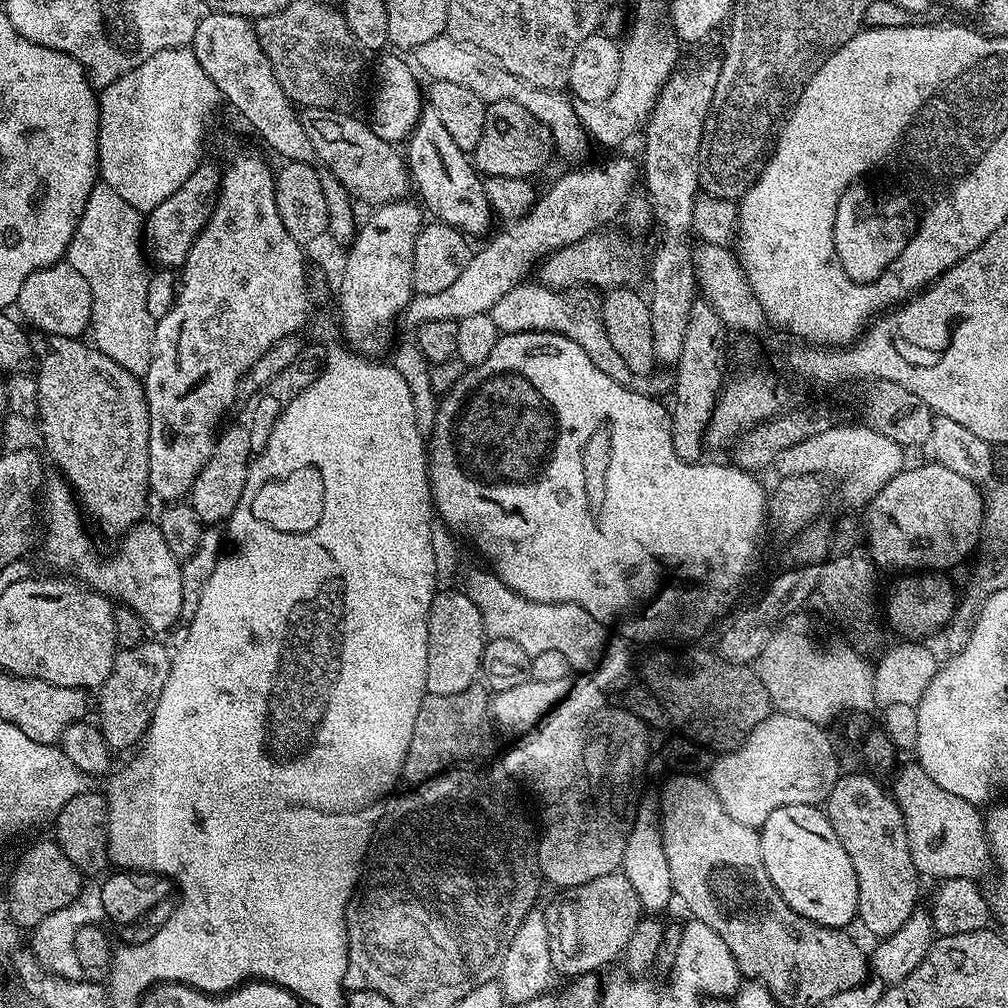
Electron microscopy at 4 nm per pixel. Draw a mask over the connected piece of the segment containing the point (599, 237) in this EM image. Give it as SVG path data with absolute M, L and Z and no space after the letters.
M597 230L591 236L574 242L569 248L559 248L539 265L539 283L553 289L574 289L587 286L595 290L611 290L636 286L645 275L646 260L628 240L612 230Z

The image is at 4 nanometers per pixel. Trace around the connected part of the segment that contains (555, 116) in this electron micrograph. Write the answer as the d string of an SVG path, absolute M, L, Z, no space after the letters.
M441 34L433 38L430 42L422 42L422 46L414 49L416 56L415 67L421 72L424 71L428 78L441 80L442 82L455 82L458 86L466 86L473 94L478 94L488 104L493 104L499 100L509 100L518 102L518 106L526 106L542 126L546 126L552 135L552 143L555 151L560 152L572 162L580 162L588 152L590 137L588 131L575 113L575 106L571 99L564 97L565 93L551 88L535 88L532 84L522 82L522 78L514 78L494 54L486 54L478 46L470 46L466 42L458 42L453 36Z

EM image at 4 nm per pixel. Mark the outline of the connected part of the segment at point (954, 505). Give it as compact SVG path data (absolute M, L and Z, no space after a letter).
M935 462L927 463L917 468L905 467L903 472L890 478L882 490L878 490L874 499L868 501L866 547L873 565L908 568L904 570L944 570L940 568L952 568L977 551L984 530L985 493L974 482L962 478L962 474L954 474L954 470L946 470L946 466Z

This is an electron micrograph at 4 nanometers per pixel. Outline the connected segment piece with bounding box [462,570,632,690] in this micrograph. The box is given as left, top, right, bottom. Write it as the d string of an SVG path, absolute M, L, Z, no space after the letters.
M491 570L470 573L468 581L465 584L463 581L462 588L468 593L470 602L478 606L478 614L482 614L484 630L489 637L510 638L510 642L522 646L522 650L526 650L530 657L546 650L559 650L572 670L587 676L605 690L623 689L629 683L627 680L632 676L629 645L615 635L612 637L608 633L611 631L597 622L582 606L527 600L522 598L522 594L510 590L510 586L506 586L506 582L499 580Z

